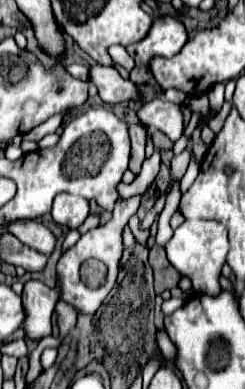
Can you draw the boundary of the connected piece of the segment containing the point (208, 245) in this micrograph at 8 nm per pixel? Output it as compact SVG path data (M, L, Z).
M185 221L179 225L165 245L165 253L169 263L181 273L189 275L193 281L193 289L197 293L207 293L207 295L217 295L221 285L219 285L219 275L221 275L221 265L227 259L229 251L229 239L227 239L227 229L217 223L217 221Z

